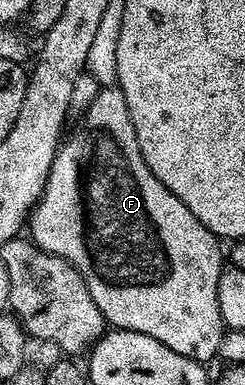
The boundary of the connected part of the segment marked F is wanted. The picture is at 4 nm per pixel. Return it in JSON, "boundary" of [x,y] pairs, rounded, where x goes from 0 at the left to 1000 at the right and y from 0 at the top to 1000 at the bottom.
{"boundary":[[[494,229],[404,231],[392,260],[376,260],[322,317],[335,319],[306,332],[302,351],[282,351],[220,400],[171,509],[122,551],[118,616],[151,647],[245,665],[327,704],[359,758],[376,758],[376,779],[392,779],[392,800],[408,800],[453,849],[588,862],[620,883],[686,894],[735,925],[853,943],[882,925],[914,865],[890,766],[914,688],[910,631],[588,426],[522,301],[522,260],[506,260]]]}

